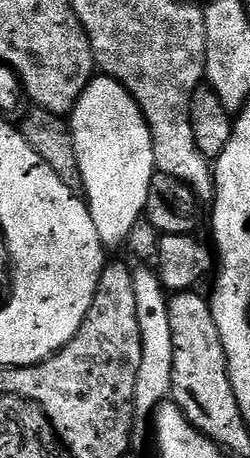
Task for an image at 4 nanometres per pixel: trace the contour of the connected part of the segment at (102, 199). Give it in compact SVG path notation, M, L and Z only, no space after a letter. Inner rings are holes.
M93 75L86 90L78 98L70 113L70 127L74 138L74 154L76 155L76 171L78 180L84 183L83 195L90 214L94 218L94 230L98 230L98 238L105 249L112 250L127 241L130 230L145 215L150 194L150 182L156 175L154 162L154 142L152 127L146 122L138 102L113 76Z

